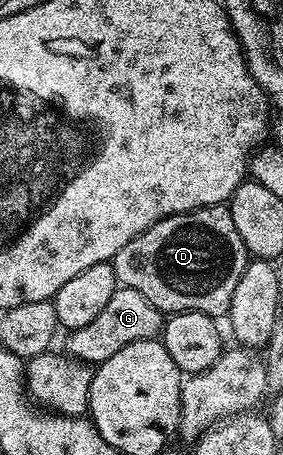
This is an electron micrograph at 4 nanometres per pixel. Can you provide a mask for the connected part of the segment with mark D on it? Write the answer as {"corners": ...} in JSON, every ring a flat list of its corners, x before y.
{"corners":[[229,206,198,207,194,211,185,211,182,215,170,215,156,225,152,225,144,233,137,235,112,260,114,272,121,286,136,289,156,309,163,313,179,311,195,311,211,317,225,316,232,305,232,293,236,293,236,285,240,285,240,277,248,262,248,252,244,241,240,241,240,233,236,233,236,225,232,225]]}

